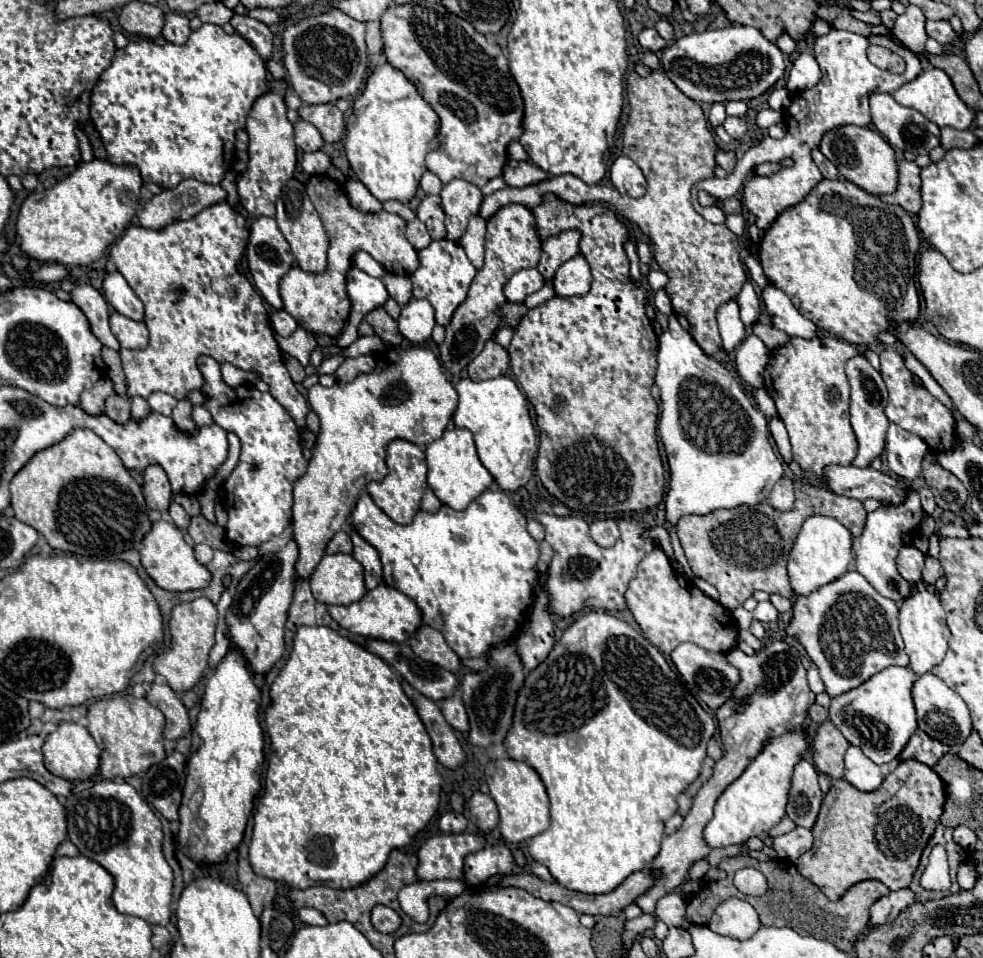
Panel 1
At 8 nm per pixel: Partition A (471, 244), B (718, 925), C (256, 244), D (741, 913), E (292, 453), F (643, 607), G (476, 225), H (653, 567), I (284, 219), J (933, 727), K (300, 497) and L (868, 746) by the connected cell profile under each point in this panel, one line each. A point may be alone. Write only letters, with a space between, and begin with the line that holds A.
A G
B D
C
E
F H
I
J
K
L

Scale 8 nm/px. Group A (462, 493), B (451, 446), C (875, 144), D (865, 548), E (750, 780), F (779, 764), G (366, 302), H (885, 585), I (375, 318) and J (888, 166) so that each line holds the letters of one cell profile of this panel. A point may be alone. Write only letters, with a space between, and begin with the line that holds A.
A B
C J
D H
E F
G
I

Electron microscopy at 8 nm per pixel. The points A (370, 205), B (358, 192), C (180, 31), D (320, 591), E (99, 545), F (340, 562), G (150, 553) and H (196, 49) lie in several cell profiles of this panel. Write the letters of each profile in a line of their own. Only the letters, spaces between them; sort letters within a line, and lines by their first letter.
A B
C
D F
E
G
H

